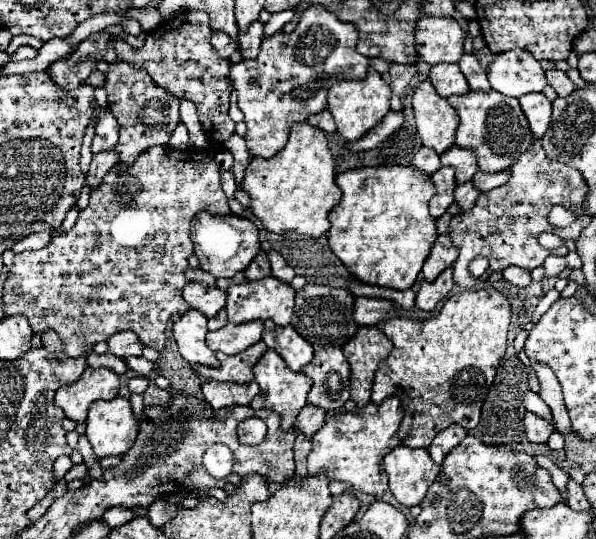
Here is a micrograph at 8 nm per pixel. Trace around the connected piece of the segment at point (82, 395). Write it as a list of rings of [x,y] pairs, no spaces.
[[[87,367],[79,381],[63,385],[55,393],[57,405],[65,415],[77,423],[83,423],[87,409],[97,399],[115,399],[119,391],[119,377],[107,367]]]

